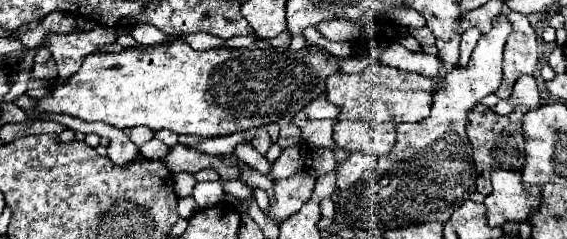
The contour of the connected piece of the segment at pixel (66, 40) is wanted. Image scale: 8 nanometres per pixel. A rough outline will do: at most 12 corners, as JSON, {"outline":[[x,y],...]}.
{"outline":[[113,27],[87,33],[51,35],[49,53],[59,81],[79,71],[81,59],[99,45],[113,43]]}

